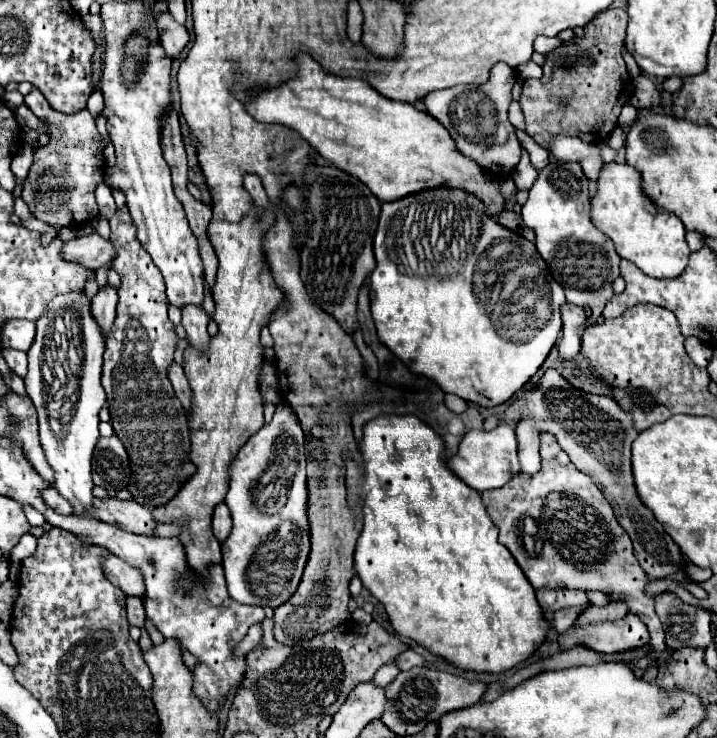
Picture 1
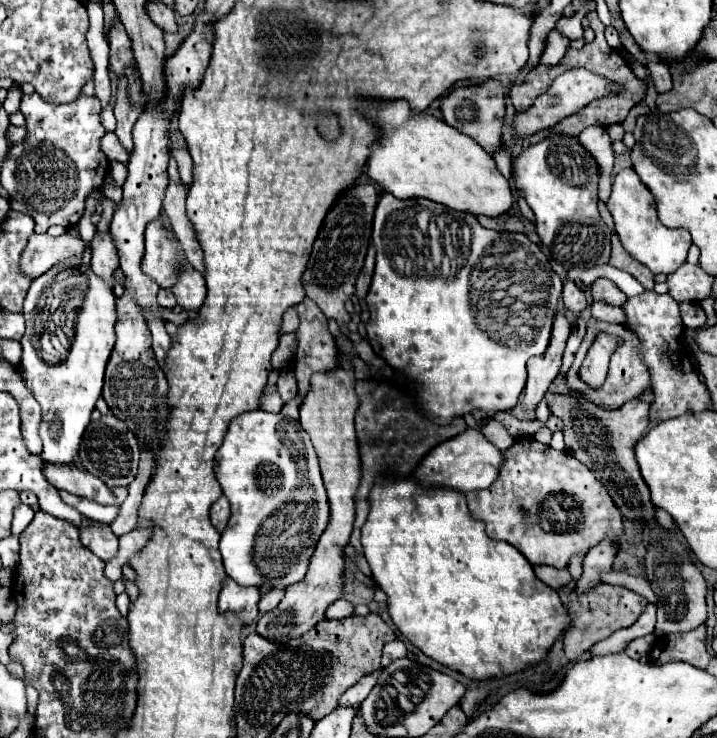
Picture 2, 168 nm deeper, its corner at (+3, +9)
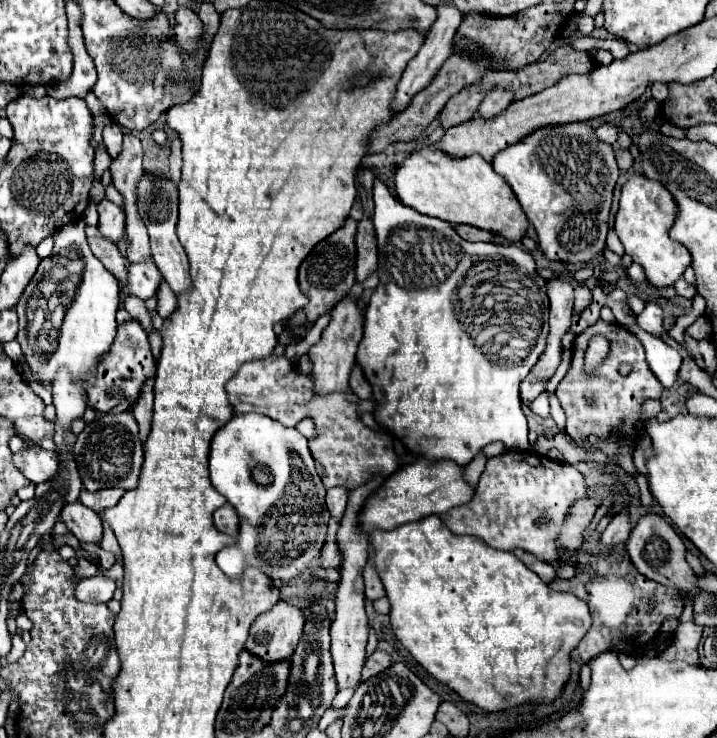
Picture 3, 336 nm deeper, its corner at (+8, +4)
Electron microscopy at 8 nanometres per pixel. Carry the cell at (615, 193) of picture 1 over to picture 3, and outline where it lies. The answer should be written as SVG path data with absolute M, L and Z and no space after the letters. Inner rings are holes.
M634 175L624 187L622 187L622 197L620 197L620 209L618 209L618 215L616 215L616 221L614 221L614 231L618 235L618 239L622 241L624 249L626 249L626 255L632 257L634 263L642 265L644 273L646 273L646 279L650 285L654 287L674 287L674 283L684 275L686 267L692 265L692 257L690 253L686 251L684 245L672 241L668 237L668 231L672 229L674 221L676 221L676 213L678 213L678 203L676 199L672 197L672 193L668 189L664 189L664 185L660 181L654 181L654 179L648 179L644 175Z

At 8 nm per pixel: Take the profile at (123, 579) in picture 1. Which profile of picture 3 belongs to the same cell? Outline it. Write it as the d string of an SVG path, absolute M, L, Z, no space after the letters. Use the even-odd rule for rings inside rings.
M80 501L64 505L64 509L60 511L60 521L64 521L64 525L72 531L72 535L76 535L80 543L98 545L102 539L102 521L98 513L88 509Z

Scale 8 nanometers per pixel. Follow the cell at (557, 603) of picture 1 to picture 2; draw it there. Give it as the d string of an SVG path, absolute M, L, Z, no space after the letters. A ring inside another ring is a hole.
M535 566L535 576L541 582L545 582L547 586L551 586L553 590L561 590L573 582L571 574L567 570L557 570L551 566Z

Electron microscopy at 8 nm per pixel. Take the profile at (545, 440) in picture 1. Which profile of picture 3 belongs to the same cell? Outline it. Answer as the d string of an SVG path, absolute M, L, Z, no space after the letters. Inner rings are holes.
M530 373L522 385L520 385L520 395L522 395L522 403L530 403L534 401L540 393L546 391L546 379L536 379L534 373Z

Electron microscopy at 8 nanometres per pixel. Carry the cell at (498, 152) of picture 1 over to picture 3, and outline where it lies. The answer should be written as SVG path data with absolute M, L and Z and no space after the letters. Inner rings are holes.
M502 87L492 89L490 93L486 93L484 101L480 103L478 115L480 115L480 117L482 117L482 115L484 115L484 117L492 117L492 115L500 113L502 109L506 109L512 101L514 101L512 91L506 91L506 89L502 89Z

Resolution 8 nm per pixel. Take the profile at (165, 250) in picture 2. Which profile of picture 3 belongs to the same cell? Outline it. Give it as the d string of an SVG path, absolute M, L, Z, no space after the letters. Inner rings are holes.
M154 261L132 265L128 269L128 281L120 291L120 301L124 301L130 295L146 301L148 297L156 295L160 281L162 281L162 275L160 275L158 267L154 265Z

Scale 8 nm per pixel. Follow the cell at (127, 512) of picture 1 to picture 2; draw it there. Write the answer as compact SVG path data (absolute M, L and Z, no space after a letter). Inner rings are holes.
M45 464L45 476L59 490L67 490L75 496L93 500L103 506L119 506L117 496L105 482L101 482L97 476L89 472L81 472L77 466L53 468L53 464Z

